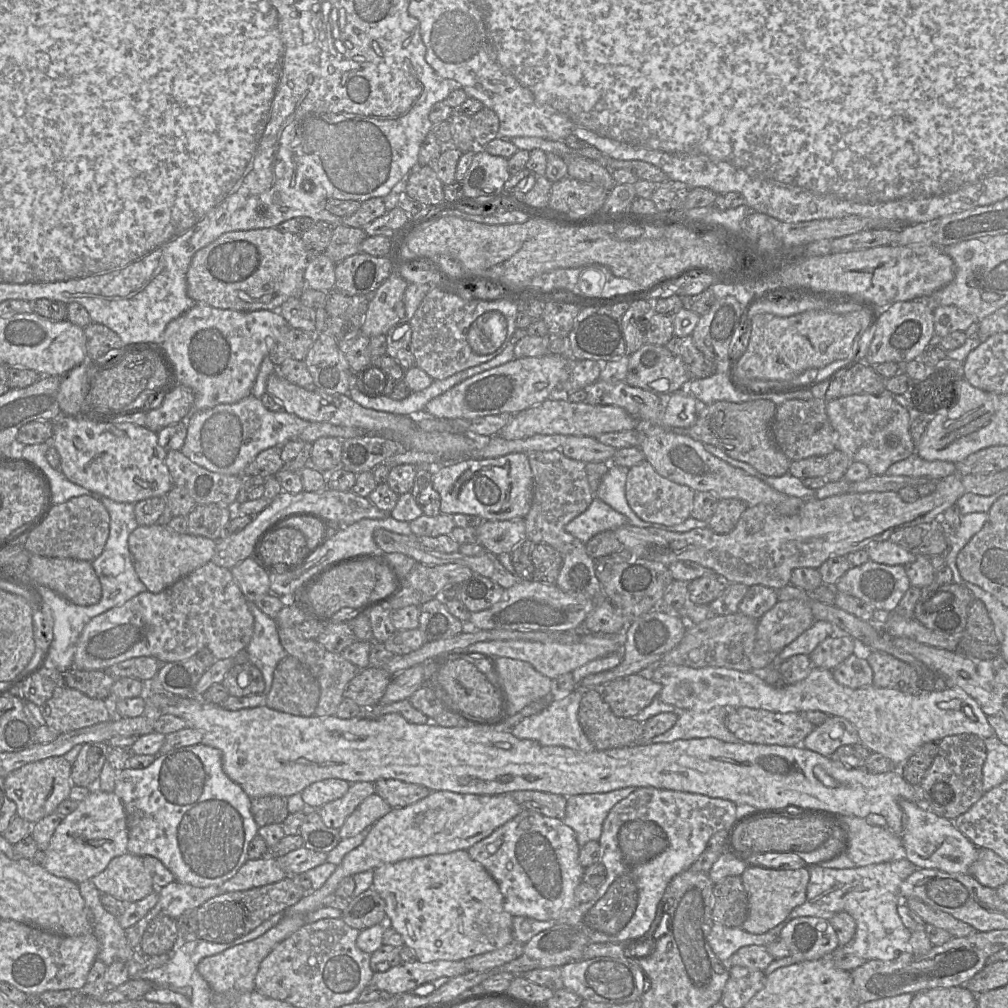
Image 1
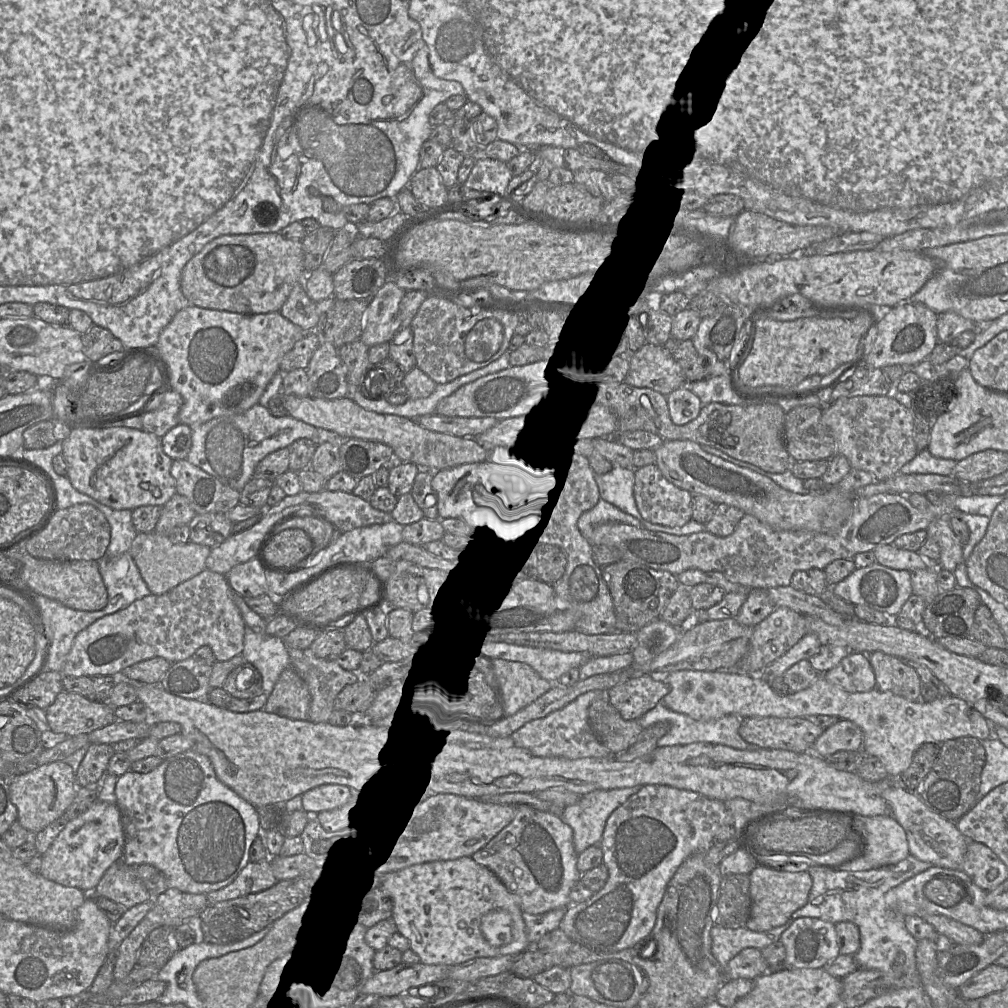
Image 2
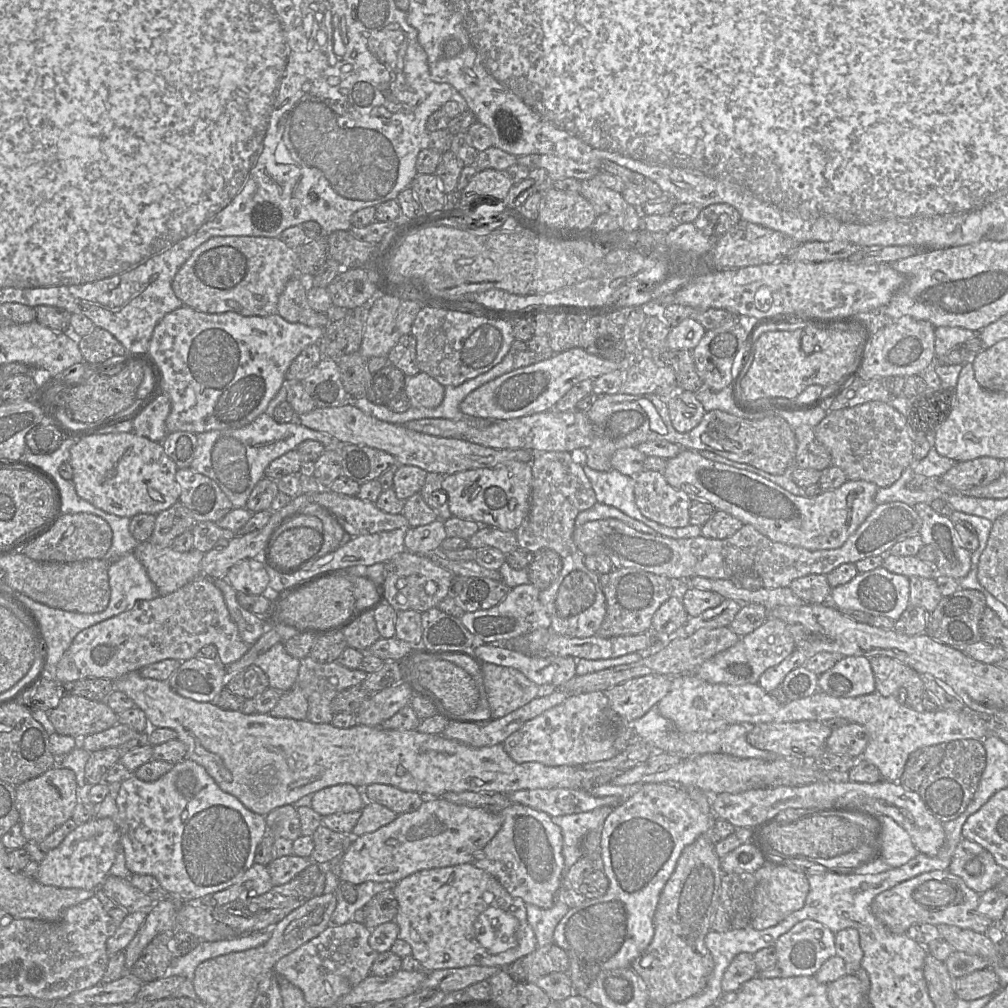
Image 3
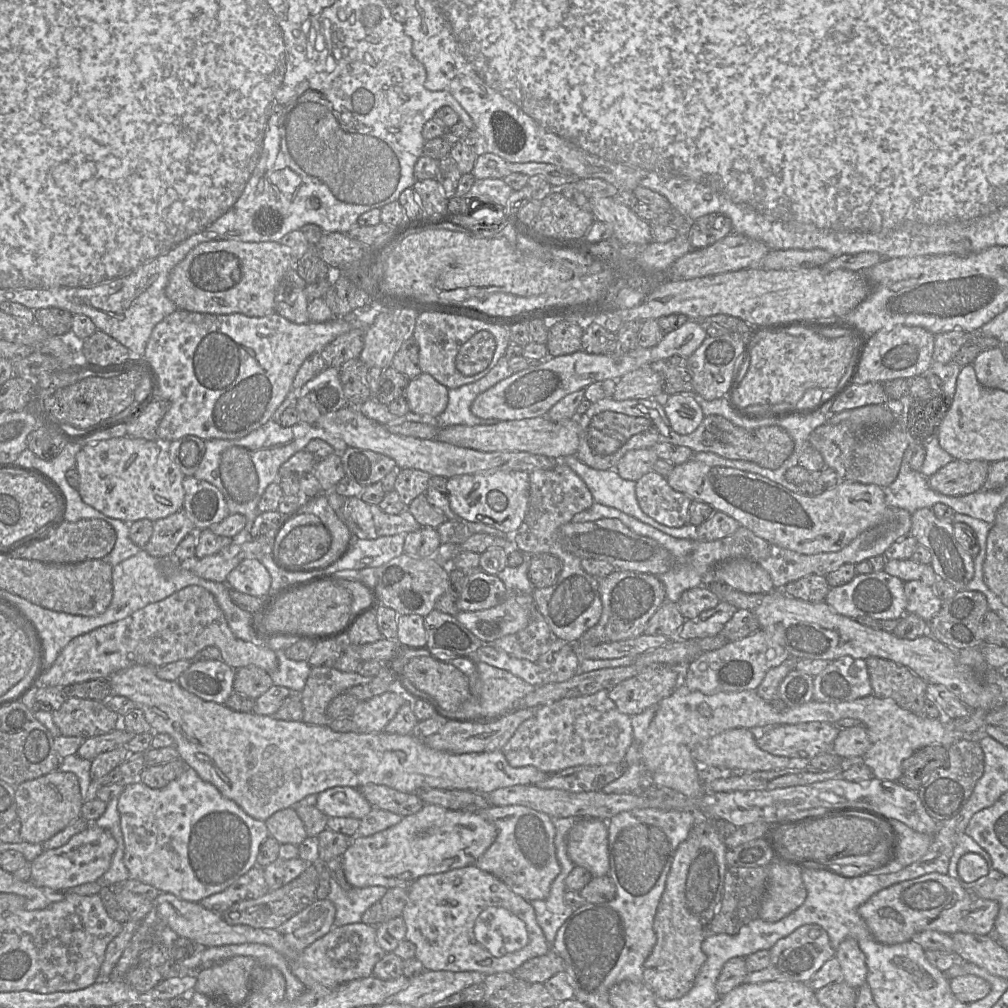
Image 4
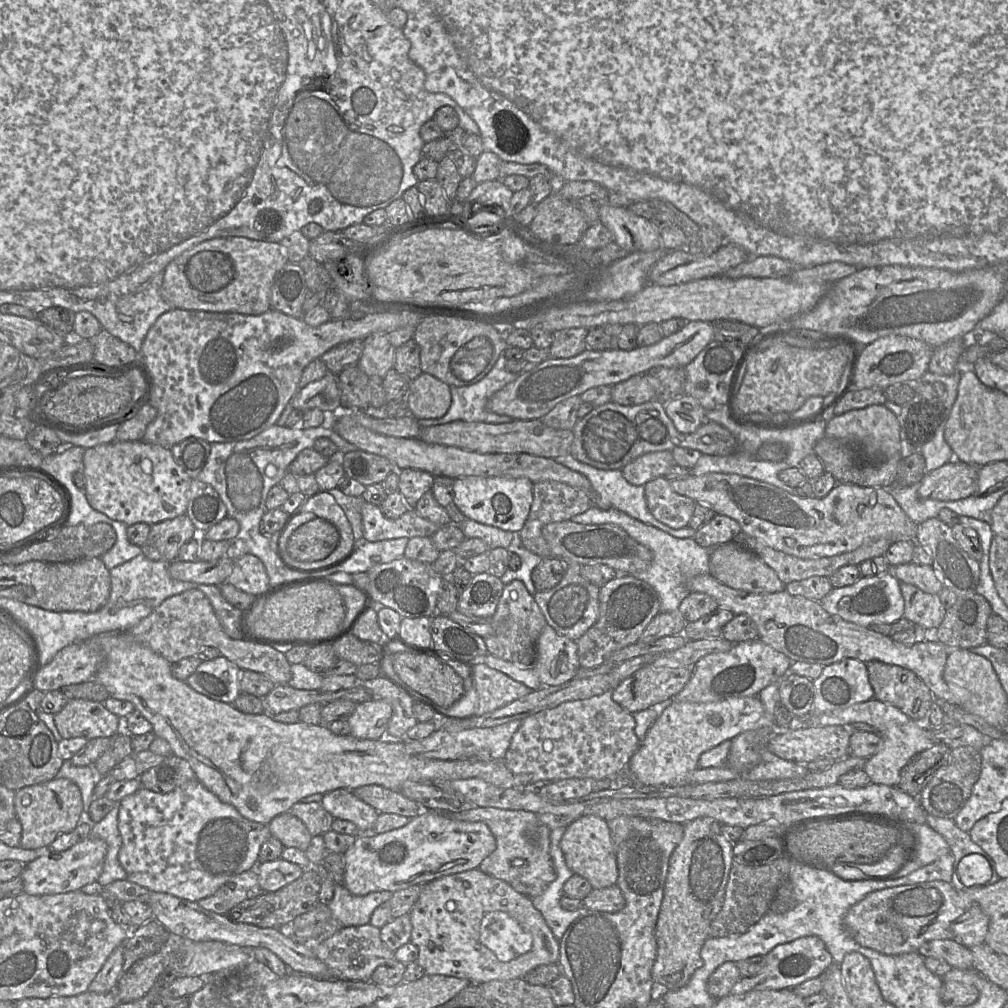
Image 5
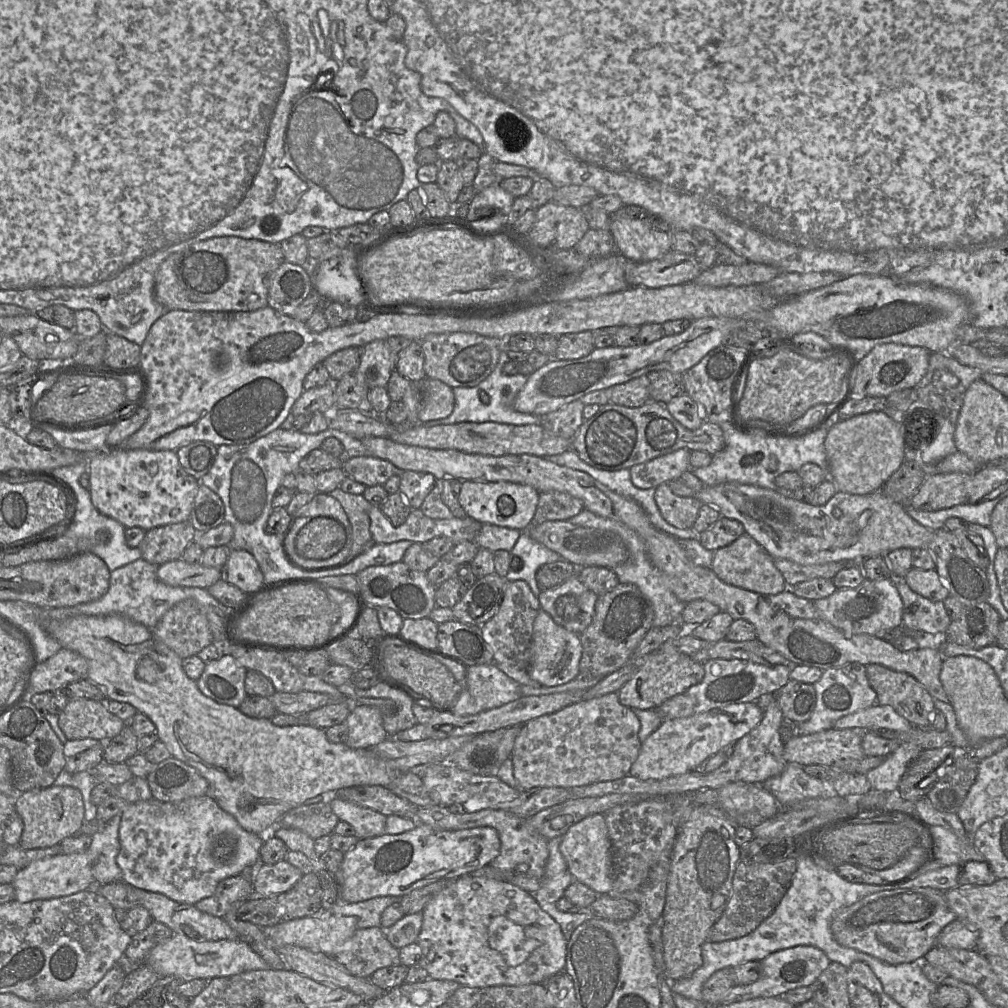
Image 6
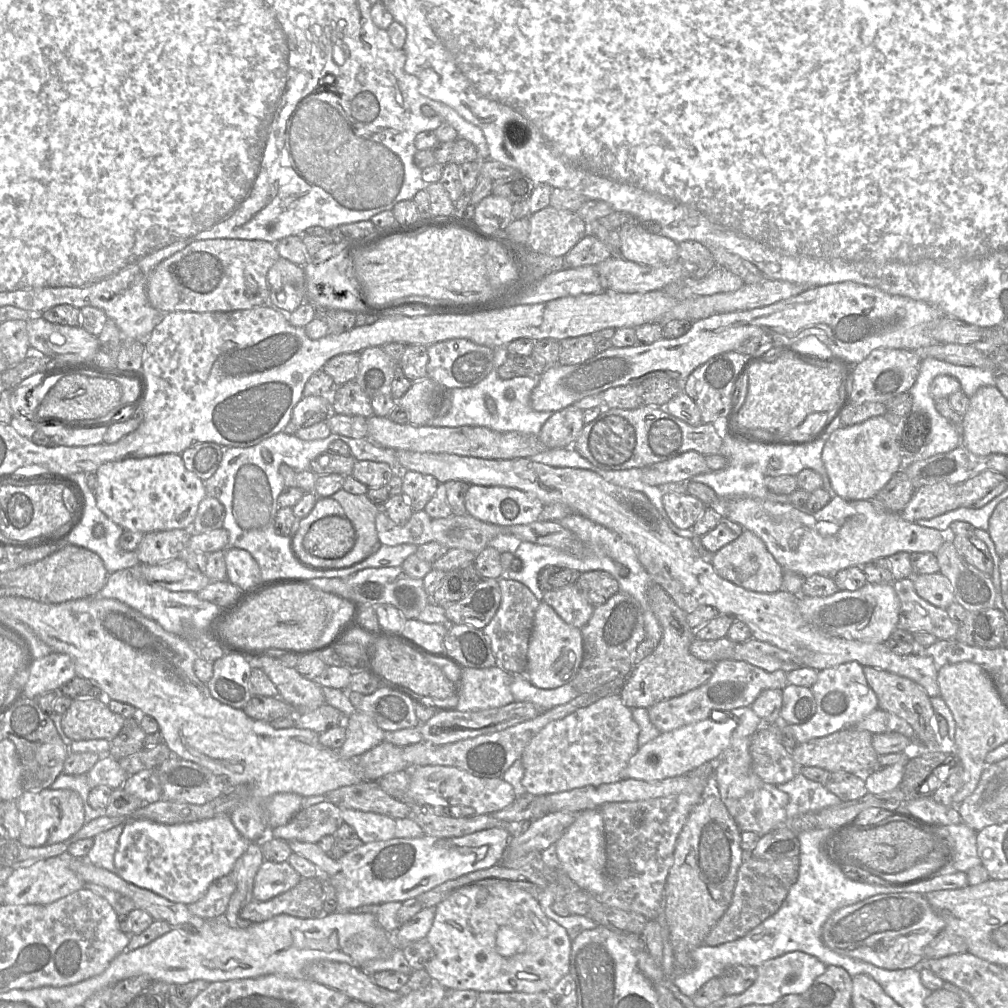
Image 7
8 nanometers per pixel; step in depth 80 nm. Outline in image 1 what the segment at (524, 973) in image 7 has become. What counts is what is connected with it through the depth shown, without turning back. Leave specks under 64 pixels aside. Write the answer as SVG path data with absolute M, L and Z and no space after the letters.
M457 850L448 854L433 854L405 859L395 863L383 864L373 870L372 888L377 891L377 893L385 901L387 924L402 936L404 945L412 949L416 954L417 960L422 963L428 963L437 960L465 960L479 954L501 949L514 940L512 936L513 916L505 911L503 907L504 898L497 882L480 863L470 858L467 850Z

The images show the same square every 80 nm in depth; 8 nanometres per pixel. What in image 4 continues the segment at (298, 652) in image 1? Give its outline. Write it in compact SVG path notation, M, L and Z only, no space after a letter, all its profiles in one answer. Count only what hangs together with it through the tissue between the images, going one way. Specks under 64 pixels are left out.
M311 667L301 691L302 721L310 725L329 726L331 720L326 714L329 703L347 689L368 683L372 678L357 672L342 672L334 667Z

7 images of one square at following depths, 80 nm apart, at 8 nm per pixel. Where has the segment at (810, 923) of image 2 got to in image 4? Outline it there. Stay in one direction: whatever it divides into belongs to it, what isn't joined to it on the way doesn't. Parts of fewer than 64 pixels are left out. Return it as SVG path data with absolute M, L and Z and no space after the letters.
M806 924L790 935L778 940L770 949L770 964L767 968L747 975L744 983L754 984L769 981L799 981L806 983L823 964L836 955L827 932L817 924Z

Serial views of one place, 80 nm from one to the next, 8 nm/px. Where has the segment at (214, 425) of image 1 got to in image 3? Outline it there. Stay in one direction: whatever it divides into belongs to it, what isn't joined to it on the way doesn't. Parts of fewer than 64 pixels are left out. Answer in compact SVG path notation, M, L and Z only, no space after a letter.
M267 412L259 415L253 422L242 428L210 430L196 434L196 436L198 445L191 468L216 482L234 508L246 507L252 490L255 485L265 477L265 470L269 464L288 451L296 449L303 441L317 440L326 448L338 448L340 446L340 442L337 439L334 439L330 434L304 426L298 421L298 416L296 421L278 423Z

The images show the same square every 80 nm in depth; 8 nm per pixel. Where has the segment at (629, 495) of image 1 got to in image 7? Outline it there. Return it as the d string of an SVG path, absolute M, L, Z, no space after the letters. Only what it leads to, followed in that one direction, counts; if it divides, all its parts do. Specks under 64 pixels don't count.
M665 493L662 502L667 517L680 529L692 529L706 508L700 499L690 494Z

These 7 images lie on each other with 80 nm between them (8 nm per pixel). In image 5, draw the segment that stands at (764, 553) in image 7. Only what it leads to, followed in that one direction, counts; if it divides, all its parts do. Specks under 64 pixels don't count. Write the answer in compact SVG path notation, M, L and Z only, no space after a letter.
M728 542L710 551L710 572L719 582L737 590L768 594L780 592L785 584L758 555Z

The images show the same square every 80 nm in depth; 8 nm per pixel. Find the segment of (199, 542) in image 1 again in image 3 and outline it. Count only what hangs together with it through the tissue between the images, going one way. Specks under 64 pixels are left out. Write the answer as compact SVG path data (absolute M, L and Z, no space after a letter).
M145 541L137 544L133 554L145 567L159 591L159 596L175 592L202 573L201 561L204 553L196 549L178 552L171 546L159 547Z

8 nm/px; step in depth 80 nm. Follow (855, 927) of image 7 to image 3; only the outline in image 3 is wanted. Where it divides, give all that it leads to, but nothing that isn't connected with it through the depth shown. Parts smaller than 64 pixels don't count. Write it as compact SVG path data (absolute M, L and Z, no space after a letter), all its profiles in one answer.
M935 870L903 881L878 894L871 903L871 911L895 934L906 934L910 926L923 923L936 927L940 924L948 924L987 933L993 925L998 924L977 912L979 899L980 894L970 889L959 876L948 870Z

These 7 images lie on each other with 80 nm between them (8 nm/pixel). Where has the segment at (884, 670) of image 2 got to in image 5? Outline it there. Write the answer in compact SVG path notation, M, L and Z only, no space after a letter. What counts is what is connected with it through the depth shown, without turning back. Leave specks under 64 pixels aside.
M871 660L866 662L876 699L891 704L916 722L926 723L934 696L911 670Z

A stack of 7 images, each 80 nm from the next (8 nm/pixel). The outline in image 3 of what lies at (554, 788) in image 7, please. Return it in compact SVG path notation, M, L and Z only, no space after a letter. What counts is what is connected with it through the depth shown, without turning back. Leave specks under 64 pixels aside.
M606 692L575 694L525 722L502 745L518 764L539 762L546 766L580 766L609 760L620 753L615 748L615 740L623 731L623 722L625 721L611 709Z

